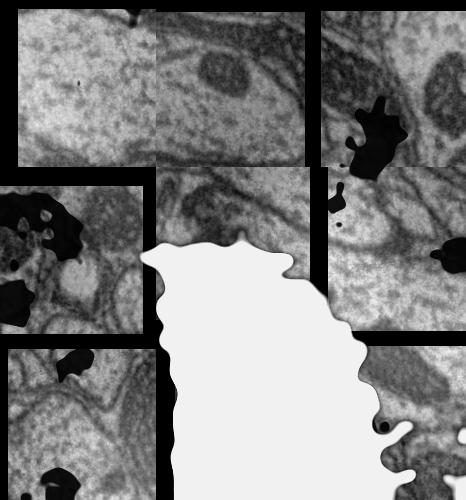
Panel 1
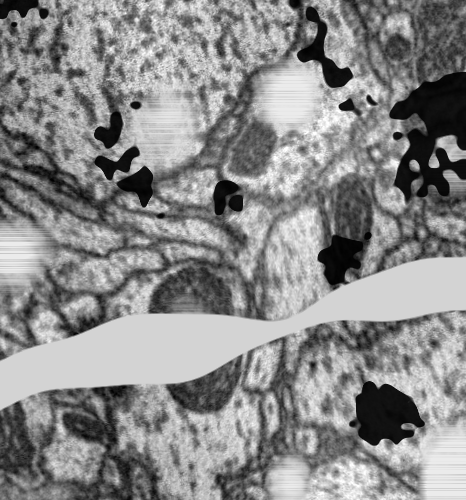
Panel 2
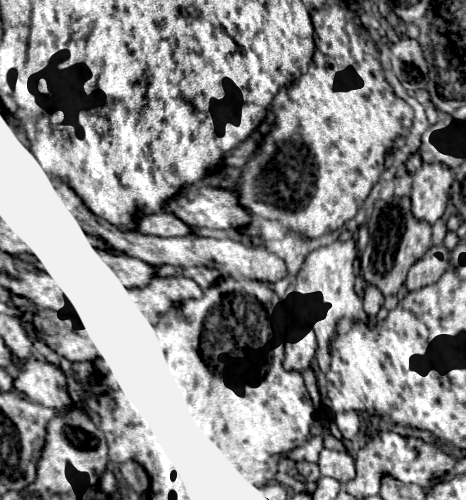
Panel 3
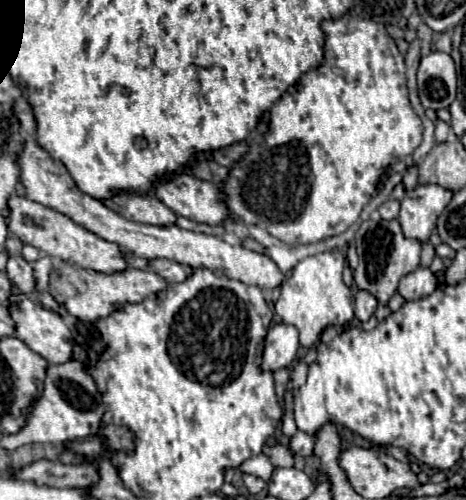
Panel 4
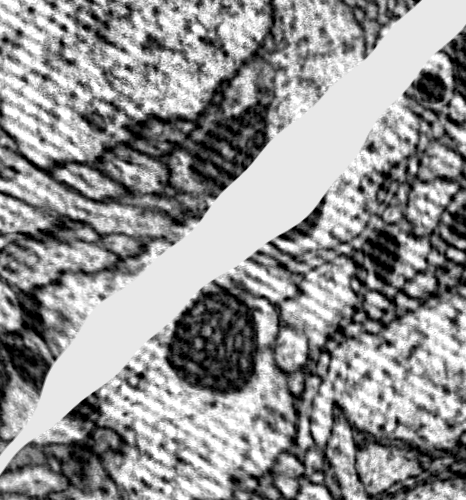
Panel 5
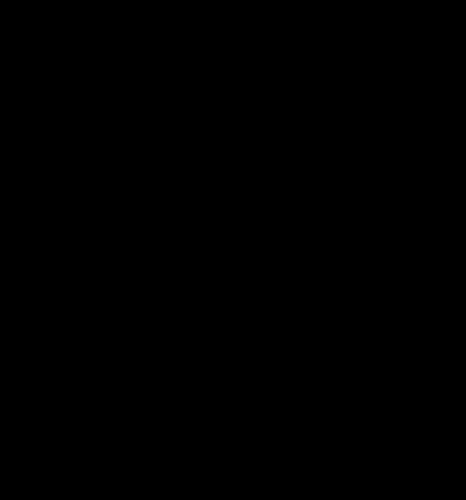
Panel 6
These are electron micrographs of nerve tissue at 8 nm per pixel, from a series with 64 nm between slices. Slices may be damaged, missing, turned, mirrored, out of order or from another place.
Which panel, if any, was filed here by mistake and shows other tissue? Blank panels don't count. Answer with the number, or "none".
1

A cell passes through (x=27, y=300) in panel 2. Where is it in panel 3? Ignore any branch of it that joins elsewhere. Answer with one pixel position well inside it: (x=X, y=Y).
(x=12, y=331)

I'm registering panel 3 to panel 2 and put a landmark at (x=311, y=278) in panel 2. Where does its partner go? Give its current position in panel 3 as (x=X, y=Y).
(x=338, y=297)

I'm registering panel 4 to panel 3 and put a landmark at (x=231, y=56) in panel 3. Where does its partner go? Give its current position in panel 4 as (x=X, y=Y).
(x=235, y=63)

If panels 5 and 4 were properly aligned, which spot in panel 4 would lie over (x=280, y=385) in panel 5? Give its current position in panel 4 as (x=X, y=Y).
(x=269, y=375)

